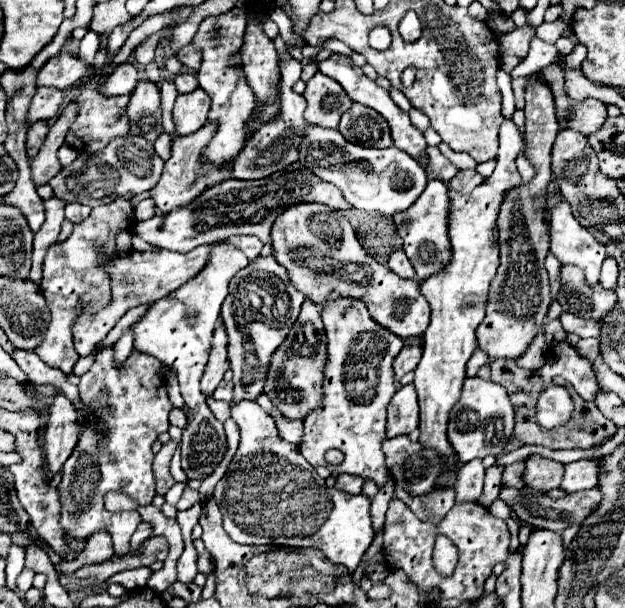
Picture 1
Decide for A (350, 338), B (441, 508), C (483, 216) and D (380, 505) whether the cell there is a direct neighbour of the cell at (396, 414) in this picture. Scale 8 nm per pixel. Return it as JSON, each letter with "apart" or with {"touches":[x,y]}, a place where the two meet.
{"A":{"touches":[386,411]},"B":"apart","C":{"touches":[417,403]},"D":"apart"}

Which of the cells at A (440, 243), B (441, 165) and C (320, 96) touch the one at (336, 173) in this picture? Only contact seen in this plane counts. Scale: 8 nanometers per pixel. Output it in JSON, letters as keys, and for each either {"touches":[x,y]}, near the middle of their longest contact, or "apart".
{"A":{"touches":[415,201]},"B":{"touches":[424,170]},"C":{"touches":[324,127]}}

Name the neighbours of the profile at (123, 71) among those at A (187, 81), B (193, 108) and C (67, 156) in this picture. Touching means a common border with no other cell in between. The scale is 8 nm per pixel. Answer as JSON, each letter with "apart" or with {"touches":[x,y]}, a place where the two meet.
{"A":"apart","B":"apart","C":"apart"}

